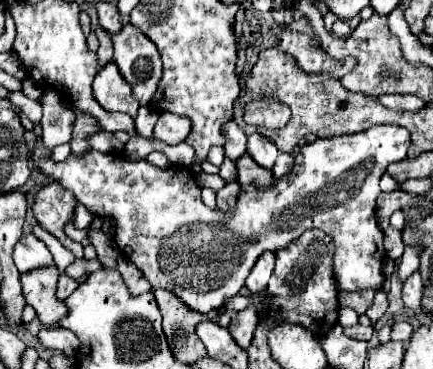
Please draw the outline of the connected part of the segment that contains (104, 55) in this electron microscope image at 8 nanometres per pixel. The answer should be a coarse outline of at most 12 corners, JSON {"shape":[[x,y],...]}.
{"shape":[[97,28],[97,38],[101,42],[97,56],[99,68],[103,68],[113,58],[111,36]]}

